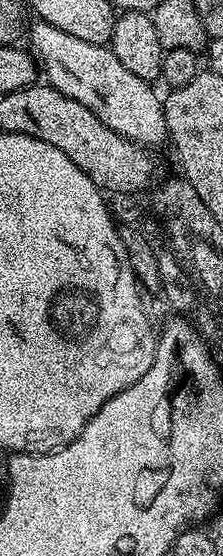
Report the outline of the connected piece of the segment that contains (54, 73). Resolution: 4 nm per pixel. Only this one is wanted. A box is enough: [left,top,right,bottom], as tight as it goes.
[29,22,168,146]

